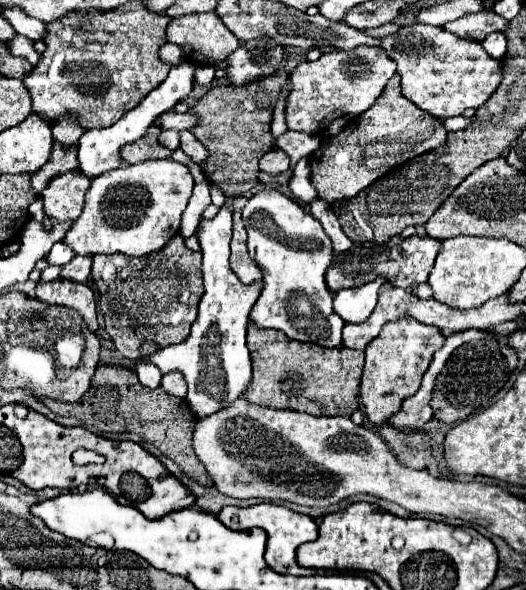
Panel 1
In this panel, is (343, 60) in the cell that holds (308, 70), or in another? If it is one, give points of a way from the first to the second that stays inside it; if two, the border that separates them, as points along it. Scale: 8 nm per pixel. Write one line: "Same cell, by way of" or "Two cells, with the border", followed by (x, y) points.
Same cell, by way of (328, 68)

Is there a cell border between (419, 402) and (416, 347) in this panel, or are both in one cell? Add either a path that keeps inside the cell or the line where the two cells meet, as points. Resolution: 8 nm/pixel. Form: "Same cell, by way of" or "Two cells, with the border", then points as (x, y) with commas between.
Two cells, with the border (395, 415), (399, 412), (403, 401), (417, 393), (421, 386), (423, 375), (432, 363), (434, 354), (438, 351), (438, 348), (444, 347), (444, 344)

